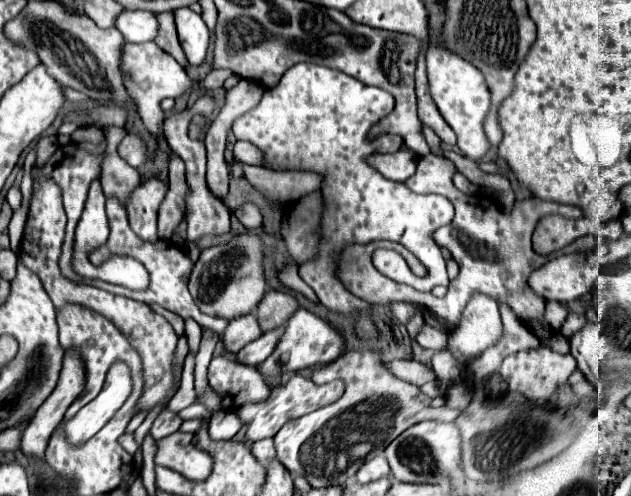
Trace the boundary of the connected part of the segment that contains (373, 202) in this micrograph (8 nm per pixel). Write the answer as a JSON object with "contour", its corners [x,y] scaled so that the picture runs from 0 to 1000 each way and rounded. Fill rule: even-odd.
{"contour":[[[479,125],[463,133],[441,173],[422,181],[412,210],[368,254],[377,282],[399,286],[415,302],[422,339],[501,347],[513,359],[507,371],[513,419],[504,464],[510,484],[504,512],[475,532],[475,560],[501,589],[520,625],[561,645],[561,665],[571,685],[599,681],[599,661],[586,641],[590,617],[555,593],[545,573],[532,565],[532,512],[539,512],[548,492],[624,484],[643,496],[678,540],[678,556],[662,565],[666,589],[710,573],[707,528],[681,476],[691,460],[716,446],[721,425],[715,407],[691,391],[656,391],[640,367],[609,359],[580,327],[586,310],[631,306],[637,294],[637,278],[624,270],[602,270],[586,282],[590,254],[621,226],[621,218],[624,198],[605,177],[580,173],[539,141]]]}

